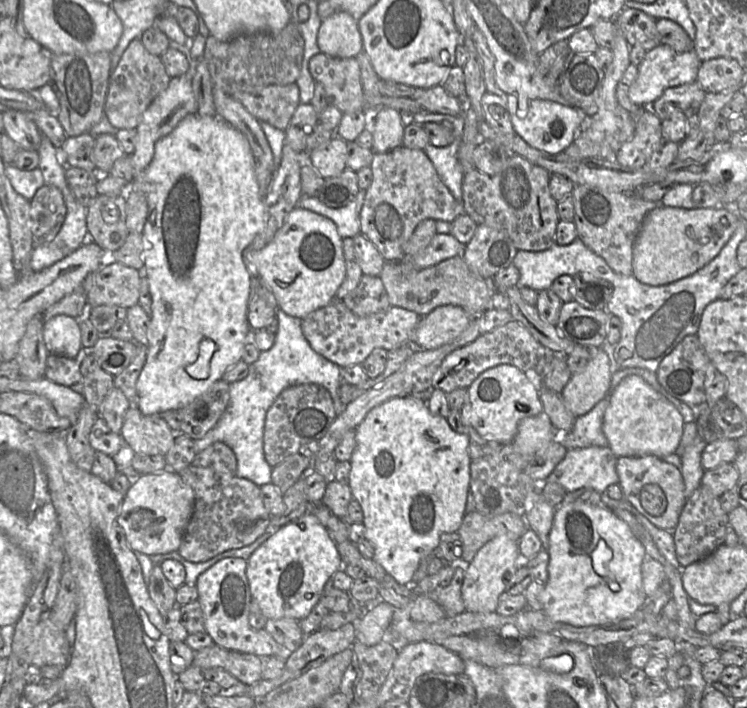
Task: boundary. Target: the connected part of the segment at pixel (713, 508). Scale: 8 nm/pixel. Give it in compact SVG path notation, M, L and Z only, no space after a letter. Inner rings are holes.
M699 486L688 498L680 515L677 527L671 531L676 549L676 557L683 568L712 554L725 543L729 526L728 514L722 509L718 497L707 488Z

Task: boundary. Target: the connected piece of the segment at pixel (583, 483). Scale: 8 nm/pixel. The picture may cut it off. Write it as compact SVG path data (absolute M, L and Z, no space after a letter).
M591 446L587 448L569 449L565 455L565 458L556 466L554 471L545 482L542 482L542 484L546 482L556 482L561 485L567 493L577 491L581 488L587 488L593 489L599 494L603 494L610 485L618 484L619 482L619 477L616 470L617 460L618 457L612 452L609 446Z

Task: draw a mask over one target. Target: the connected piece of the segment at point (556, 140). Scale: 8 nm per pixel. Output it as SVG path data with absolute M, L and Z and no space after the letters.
M506 94L506 97L507 109L515 133L529 146L550 155L564 151L573 142L585 116L583 111L572 105L562 105L543 99L528 100L526 111L518 109L519 101L516 95Z

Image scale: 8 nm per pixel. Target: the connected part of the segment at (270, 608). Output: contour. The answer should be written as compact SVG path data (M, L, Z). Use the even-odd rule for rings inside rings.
M309 510L300 518L282 526L263 542L247 559L246 577L251 597L255 599L267 619L305 618L322 597L328 579L340 569L341 557L337 544L332 540L325 526Z

